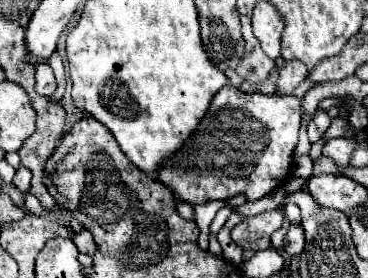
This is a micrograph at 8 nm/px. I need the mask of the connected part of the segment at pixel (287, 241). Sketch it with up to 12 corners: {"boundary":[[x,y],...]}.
{"boundary":[[290,225],[284,251],[296,257],[304,251],[304,229]]}

